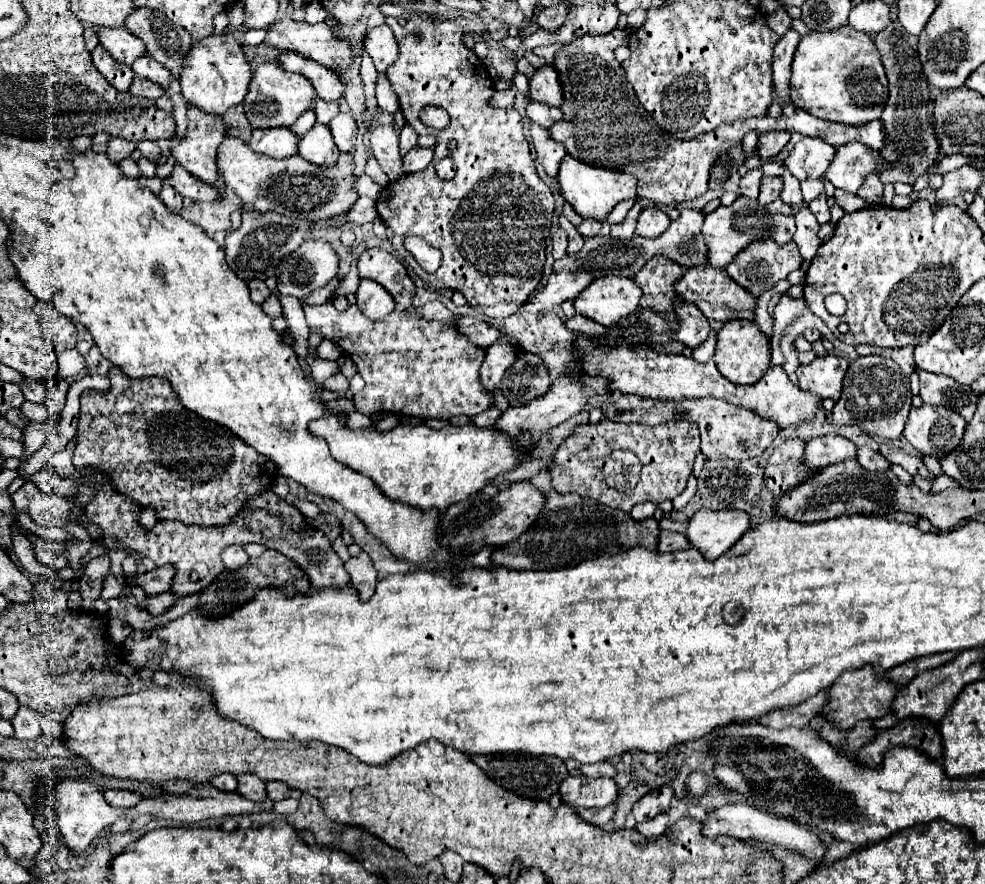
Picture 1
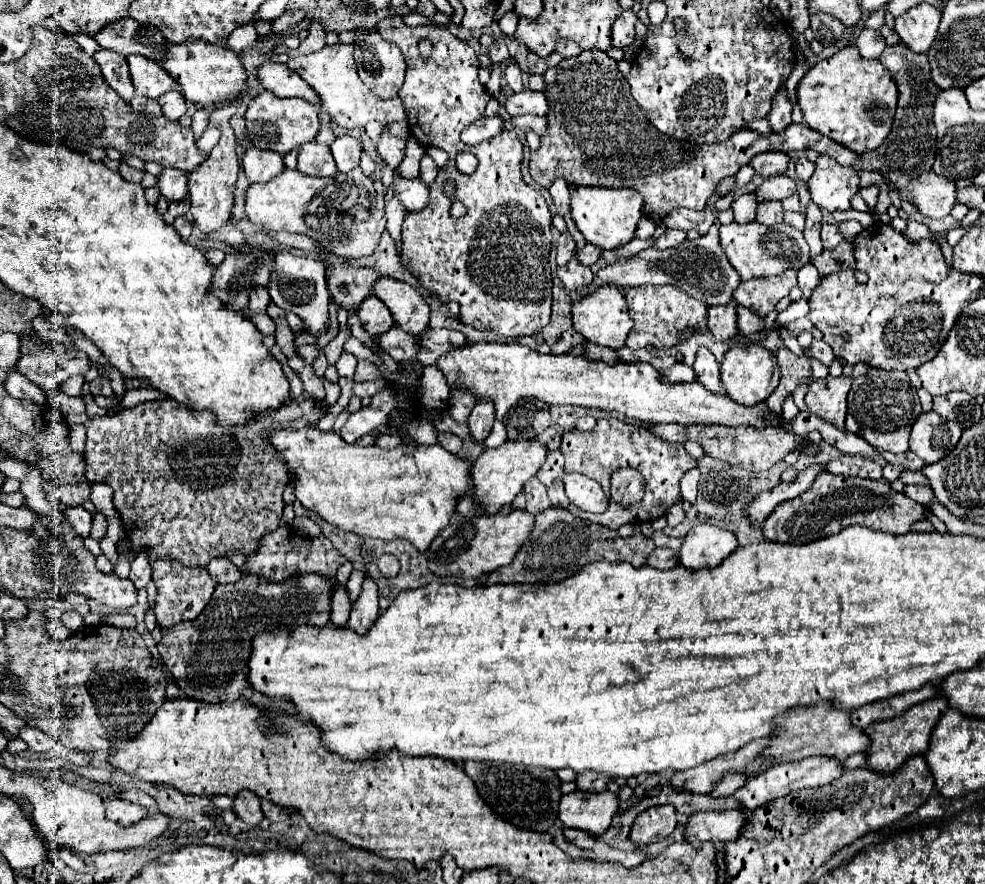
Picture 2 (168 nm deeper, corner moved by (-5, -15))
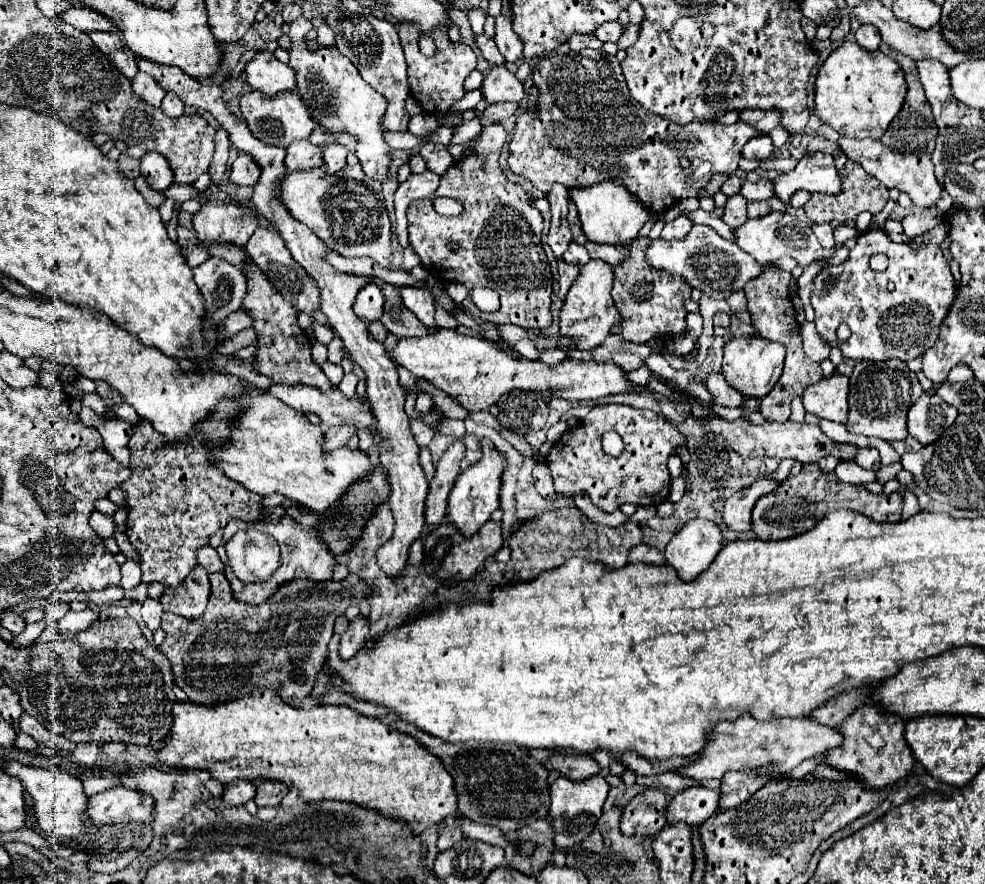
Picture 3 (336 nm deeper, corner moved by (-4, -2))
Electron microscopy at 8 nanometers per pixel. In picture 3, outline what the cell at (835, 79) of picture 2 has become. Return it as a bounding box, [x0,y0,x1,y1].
[814,40,906,138]

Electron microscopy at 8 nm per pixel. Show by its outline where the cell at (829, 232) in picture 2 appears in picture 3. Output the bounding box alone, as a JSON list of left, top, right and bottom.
[812,224,834,248]

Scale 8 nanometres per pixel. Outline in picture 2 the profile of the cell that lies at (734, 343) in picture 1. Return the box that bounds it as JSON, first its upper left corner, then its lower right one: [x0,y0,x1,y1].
[721,345,779,407]

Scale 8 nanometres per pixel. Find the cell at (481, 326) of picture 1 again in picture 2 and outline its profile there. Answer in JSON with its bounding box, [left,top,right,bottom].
[417,329,467,365]

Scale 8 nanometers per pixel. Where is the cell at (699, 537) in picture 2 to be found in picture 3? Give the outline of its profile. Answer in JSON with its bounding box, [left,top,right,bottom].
[666,518,722,580]

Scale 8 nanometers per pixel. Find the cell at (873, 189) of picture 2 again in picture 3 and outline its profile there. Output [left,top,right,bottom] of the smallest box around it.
[804,160,888,222]

